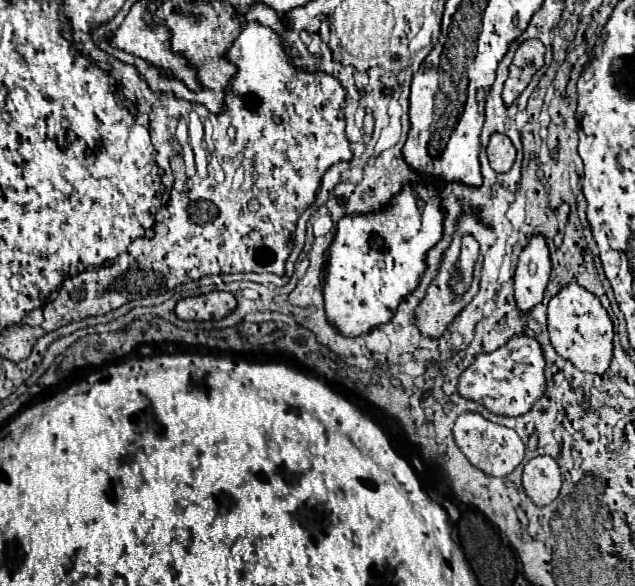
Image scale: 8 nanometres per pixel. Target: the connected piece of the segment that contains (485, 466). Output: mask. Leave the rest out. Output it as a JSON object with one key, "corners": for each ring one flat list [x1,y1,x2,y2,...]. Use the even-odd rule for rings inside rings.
{"corners":[[463,412,455,426,453,426,453,438,455,444,459,446,459,450,465,454,465,458,479,470,483,470,489,476,497,476,497,478,505,478,507,474,511,474,521,460,525,458,525,446,521,442,521,438,517,436,515,430,493,424,489,420,485,420,481,414,473,414,473,412]]}

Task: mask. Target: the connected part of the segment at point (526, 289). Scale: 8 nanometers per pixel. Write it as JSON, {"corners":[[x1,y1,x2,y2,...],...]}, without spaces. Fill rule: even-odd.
{"corners":[[535,236,521,252,515,270,515,302,517,308,527,314,543,300,549,282,551,262,543,236]]}

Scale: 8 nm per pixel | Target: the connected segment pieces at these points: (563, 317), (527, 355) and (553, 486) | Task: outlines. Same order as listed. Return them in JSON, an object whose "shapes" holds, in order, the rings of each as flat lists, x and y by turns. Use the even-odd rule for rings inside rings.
{"shapes":[[[567,284,549,300,549,338,553,348,581,372,603,374,613,358,613,322,599,298,579,284]],[[517,336,491,354,479,354,475,362,459,376,457,392,467,400,485,406,493,414,521,416,545,392,543,370,545,370,545,360,539,342,529,336]],[[531,458,523,468,523,488,537,506,551,504,561,490,561,472,555,458]]]}

